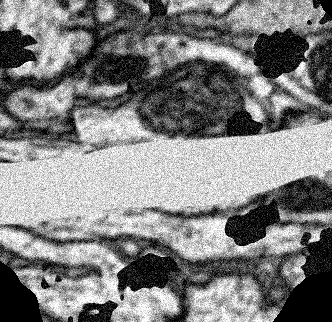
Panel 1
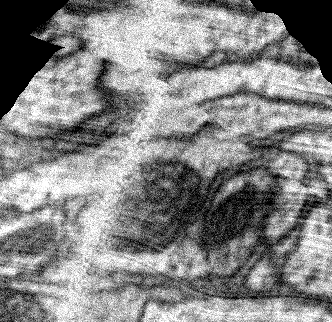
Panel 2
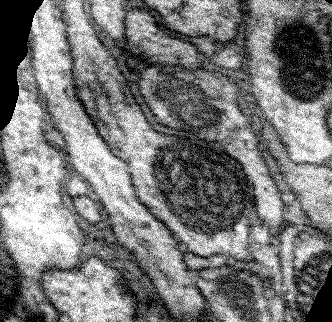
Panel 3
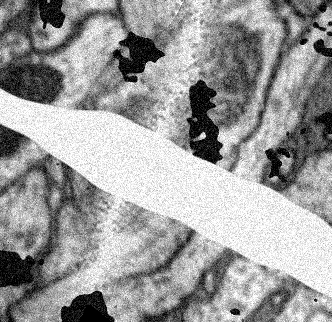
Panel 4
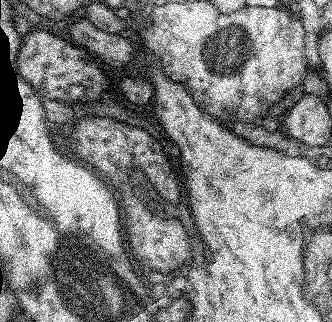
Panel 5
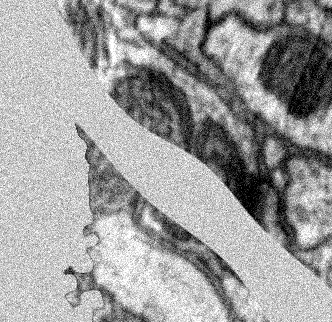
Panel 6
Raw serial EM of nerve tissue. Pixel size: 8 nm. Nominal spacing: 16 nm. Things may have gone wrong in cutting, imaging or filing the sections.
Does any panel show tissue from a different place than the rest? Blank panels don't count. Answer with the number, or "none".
5

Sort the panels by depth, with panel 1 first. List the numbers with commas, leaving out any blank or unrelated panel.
1, 2, 3, 4, 6

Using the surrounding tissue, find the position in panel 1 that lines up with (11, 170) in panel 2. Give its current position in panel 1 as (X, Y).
(278, 256)

